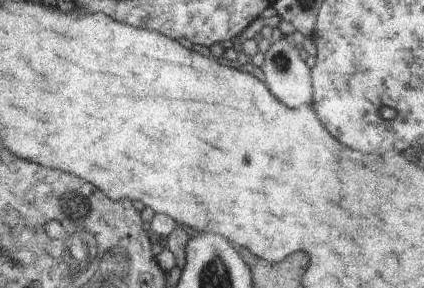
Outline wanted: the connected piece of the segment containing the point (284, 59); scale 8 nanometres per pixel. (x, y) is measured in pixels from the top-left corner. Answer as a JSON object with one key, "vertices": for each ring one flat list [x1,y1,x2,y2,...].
{"vertices":[[284,36,274,41,264,54,261,66,264,73,264,82,269,91,287,107,299,107,311,103,312,79,310,68,299,56,300,50,288,37]]}

